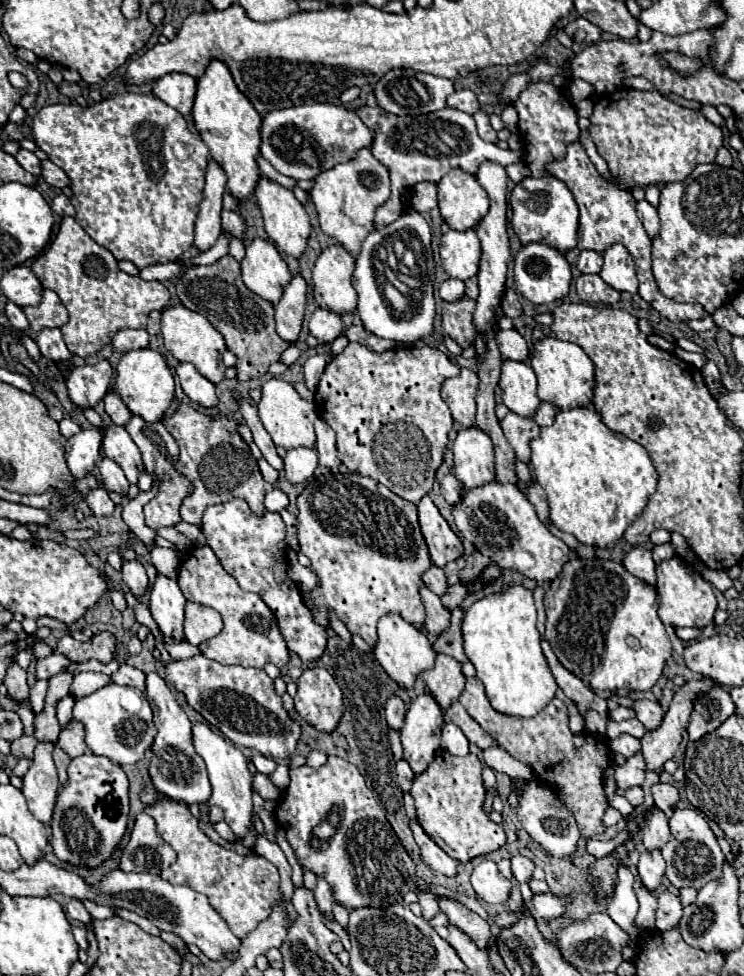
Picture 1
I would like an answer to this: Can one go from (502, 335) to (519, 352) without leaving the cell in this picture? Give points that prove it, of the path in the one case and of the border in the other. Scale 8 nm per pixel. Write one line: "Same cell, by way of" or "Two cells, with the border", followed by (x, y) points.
Same cell, by way of (513, 341)

